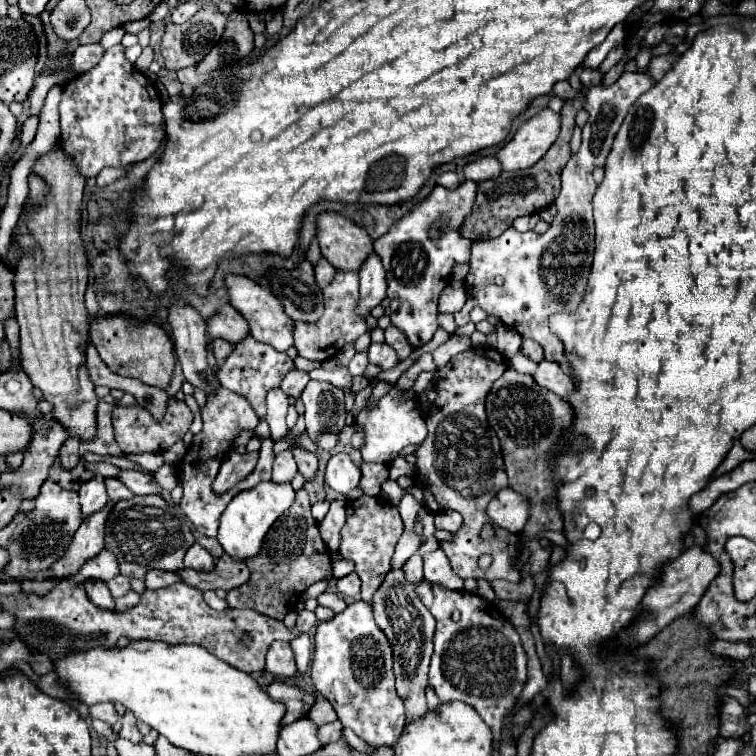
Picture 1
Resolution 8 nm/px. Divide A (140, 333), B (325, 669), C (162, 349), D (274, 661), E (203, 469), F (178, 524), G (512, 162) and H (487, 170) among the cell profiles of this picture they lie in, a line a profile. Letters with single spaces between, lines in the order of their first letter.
A C
B
D
E
F
G
H

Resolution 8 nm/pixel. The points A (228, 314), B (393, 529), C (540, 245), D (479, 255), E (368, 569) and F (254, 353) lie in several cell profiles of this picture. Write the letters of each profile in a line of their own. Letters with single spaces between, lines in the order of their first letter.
A
B E
C D
F

